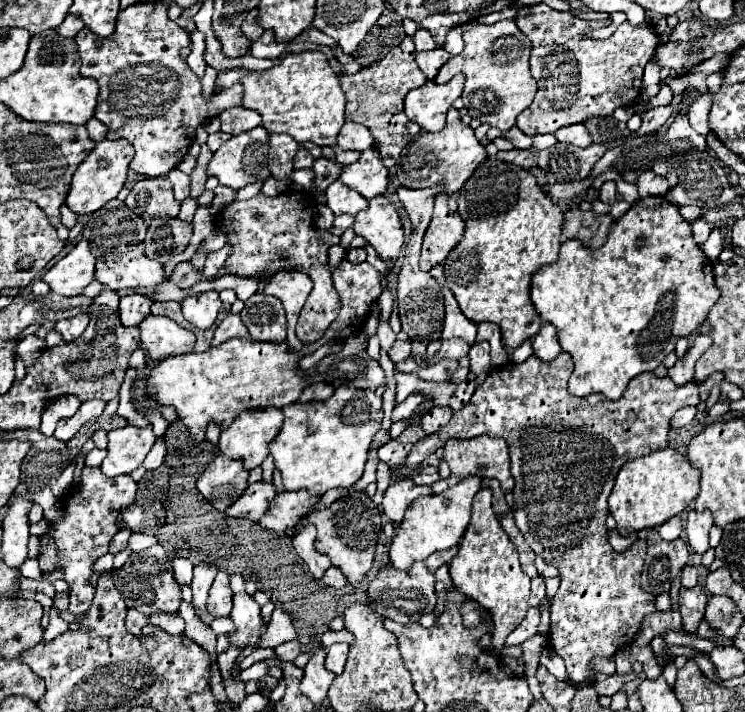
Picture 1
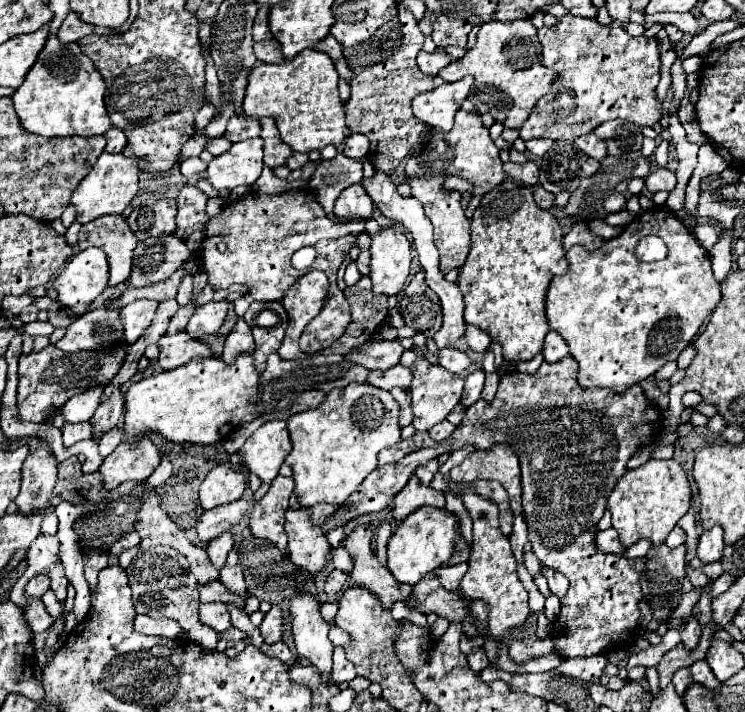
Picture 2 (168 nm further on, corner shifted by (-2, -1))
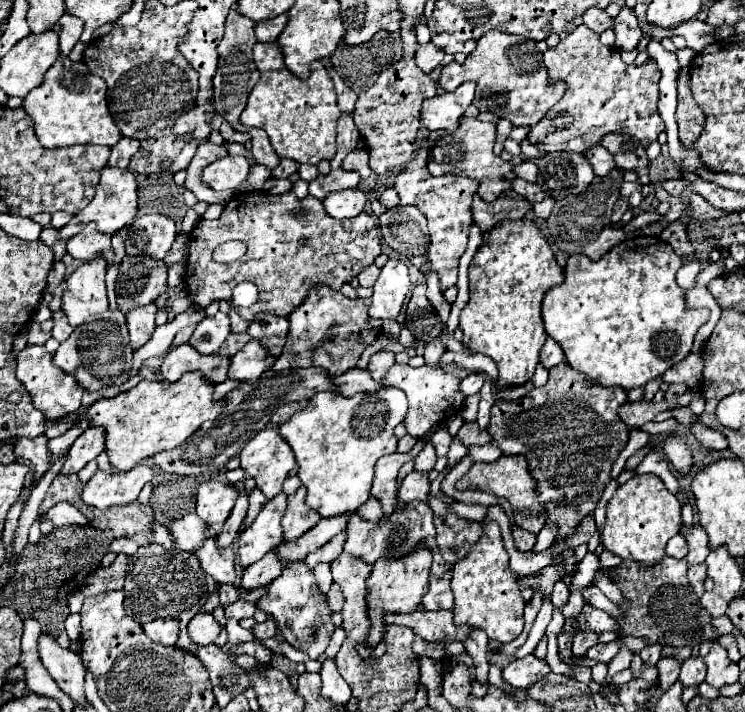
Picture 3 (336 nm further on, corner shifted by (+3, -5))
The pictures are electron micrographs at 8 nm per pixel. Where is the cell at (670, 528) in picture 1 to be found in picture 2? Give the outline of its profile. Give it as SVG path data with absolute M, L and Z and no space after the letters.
M674 527L672 529L672 533L668 535L668 539L666 539L666 545L668 547L680 547L680 545L684 545L686 543L686 533L680 529L680 527Z

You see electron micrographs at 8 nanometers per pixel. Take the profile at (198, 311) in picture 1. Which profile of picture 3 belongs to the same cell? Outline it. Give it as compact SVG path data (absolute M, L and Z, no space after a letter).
M217 311L215 317L205 317L203 321L197 323L197 329L193 331L193 335L189 339L189 345L195 347L203 355L217 353L217 349L221 347L221 343L229 335L229 331L231 331L229 317L221 311Z

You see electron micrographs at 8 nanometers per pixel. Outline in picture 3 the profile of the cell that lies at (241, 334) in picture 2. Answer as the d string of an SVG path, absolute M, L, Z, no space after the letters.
M251 339L241 351L237 351L231 359L229 359L229 371L227 377L229 379L239 379L239 381L247 381L253 383L261 377L261 373L265 369L269 369L275 359L265 353L265 349L259 345L259 341Z

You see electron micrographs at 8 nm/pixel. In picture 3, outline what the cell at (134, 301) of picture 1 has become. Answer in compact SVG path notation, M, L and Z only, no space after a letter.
M155 303L141 305L141 307L131 309L127 313L127 327L129 327L131 347L133 349L145 345L149 341L149 337L153 335L153 331L155 331L155 315L157 315Z

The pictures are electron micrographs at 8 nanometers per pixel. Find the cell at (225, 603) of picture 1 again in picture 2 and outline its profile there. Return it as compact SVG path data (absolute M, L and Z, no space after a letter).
M202 603L200 621L202 621L202 625L212 627L216 633L230 629L230 615L228 615L228 609L224 603Z

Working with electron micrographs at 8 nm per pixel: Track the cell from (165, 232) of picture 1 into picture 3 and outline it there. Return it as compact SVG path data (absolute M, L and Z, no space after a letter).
M125 255L117 275L117 305L123 313L153 303L167 291L167 263L149 255Z

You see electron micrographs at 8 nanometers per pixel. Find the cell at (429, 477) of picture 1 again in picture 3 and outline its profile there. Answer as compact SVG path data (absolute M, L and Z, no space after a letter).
M427 443L425 449L419 453L419 457L415 459L415 471L417 473L431 473L435 467L435 461L437 461L435 449L431 449L431 445Z

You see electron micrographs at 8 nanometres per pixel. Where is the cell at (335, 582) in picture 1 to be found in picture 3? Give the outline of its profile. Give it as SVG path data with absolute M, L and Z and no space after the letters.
M335 583L327 591L327 605L331 607L331 611L339 611L343 607L343 595L341 595L339 585L335 585Z

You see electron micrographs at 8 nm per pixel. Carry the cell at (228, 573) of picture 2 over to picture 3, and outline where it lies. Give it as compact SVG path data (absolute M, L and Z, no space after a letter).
M209 537L203 543L203 549L197 549L197 559L201 561L201 567L213 575L213 579L217 583L227 583L233 585L235 583L235 557L233 557L233 549L217 549L215 545L215 537Z

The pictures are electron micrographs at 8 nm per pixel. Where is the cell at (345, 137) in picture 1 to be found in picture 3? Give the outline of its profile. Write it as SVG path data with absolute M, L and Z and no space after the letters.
M355 149L351 151L345 159L343 159L343 165L341 165L345 171L357 171L363 179L367 179L371 175L371 169L369 169L369 155L365 149Z

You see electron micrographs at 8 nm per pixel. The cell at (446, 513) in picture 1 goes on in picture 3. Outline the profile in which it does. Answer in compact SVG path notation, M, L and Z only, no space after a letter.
M419 543L411 553L403 555L401 559L379 559L373 565L373 571L367 579L369 589L369 617L371 617L371 633L369 633L369 645L377 645L383 637L383 613L411 613L421 603L421 597L429 589L429 577L431 577L431 563L433 555L425 543Z

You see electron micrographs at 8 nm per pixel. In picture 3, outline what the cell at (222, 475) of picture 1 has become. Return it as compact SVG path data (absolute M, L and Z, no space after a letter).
M215 479L205 481L197 491L197 515L211 525L213 533L219 533L219 525L229 517L237 497L239 491L233 485Z

